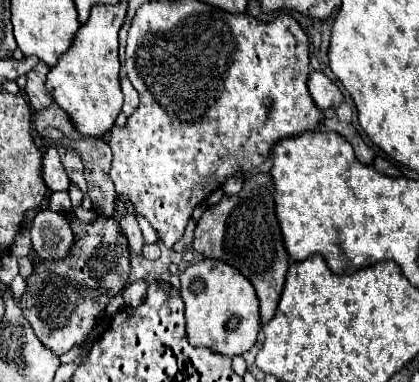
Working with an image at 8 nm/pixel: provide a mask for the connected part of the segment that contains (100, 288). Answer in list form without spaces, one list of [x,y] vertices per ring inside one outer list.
[[[69,216],[69,220],[75,234],[71,254],[63,260],[41,260],[27,280],[27,292],[19,302],[35,336],[55,356],[61,356],[87,340],[97,320],[103,316],[107,302],[123,292],[129,272],[127,238],[121,234],[115,218],[99,216],[91,224],[79,222],[75,216]]]

